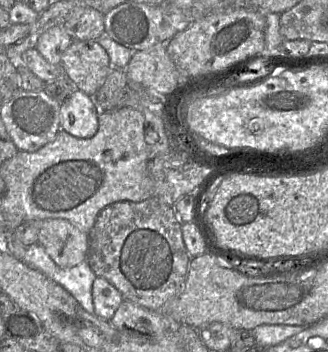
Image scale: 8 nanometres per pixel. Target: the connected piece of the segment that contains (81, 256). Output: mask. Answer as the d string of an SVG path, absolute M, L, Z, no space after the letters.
M44 219L25 222L39 229L38 241L45 252L63 269L70 269L86 260L88 234L65 219Z

